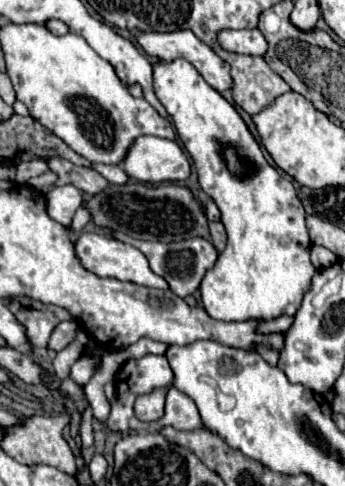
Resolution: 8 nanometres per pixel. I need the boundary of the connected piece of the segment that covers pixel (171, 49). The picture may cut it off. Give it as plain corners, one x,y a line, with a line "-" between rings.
178,30
178,32
168,32
168,34
146,32
146,34
136,34
136,38
138,38
138,42
140,42
140,46
144,48
146,54
150,54
154,58
160,58
164,62
172,62
176,58
184,58
184,60
188,60
204,76
204,80
212,88
216,88
218,92
232,90
234,82
232,82
232,76
230,76
230,66
222,58
218,58
218,54
208,44
204,44
202,40
198,40
192,30

